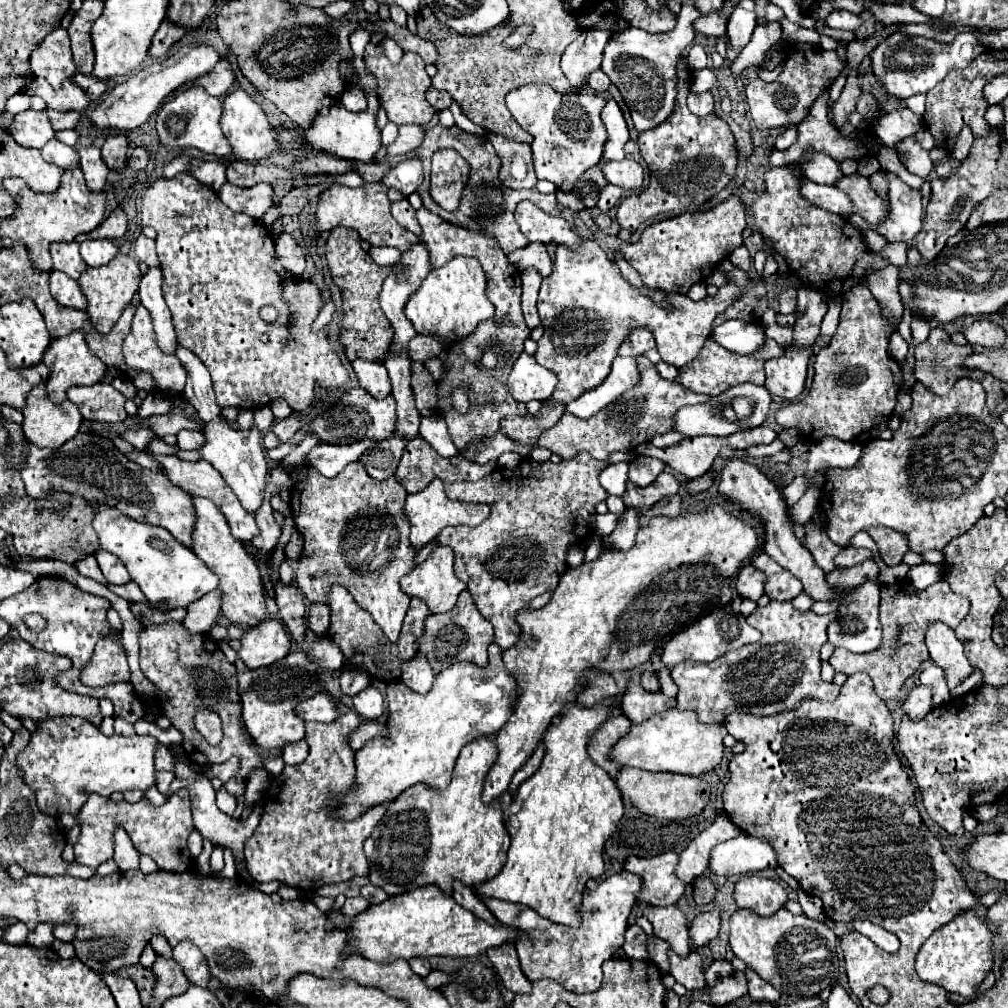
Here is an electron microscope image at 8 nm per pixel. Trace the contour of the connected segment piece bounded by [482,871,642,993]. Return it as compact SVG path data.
M620 871L610 879L596 885L596 889L586 889L580 905L582 925L580 929L558 929L552 921L540 917L526 905L506 903L498 899L482 899L486 907L494 913L494 917L514 929L520 929L524 935L516 939L516 951L520 957L522 973L528 981L538 979L554 979L566 991L572 993L592 993L602 983L602 963L608 961L616 949L624 943L624 931L628 927L628 915L636 903L638 889L642 887L642 879L634 873Z

